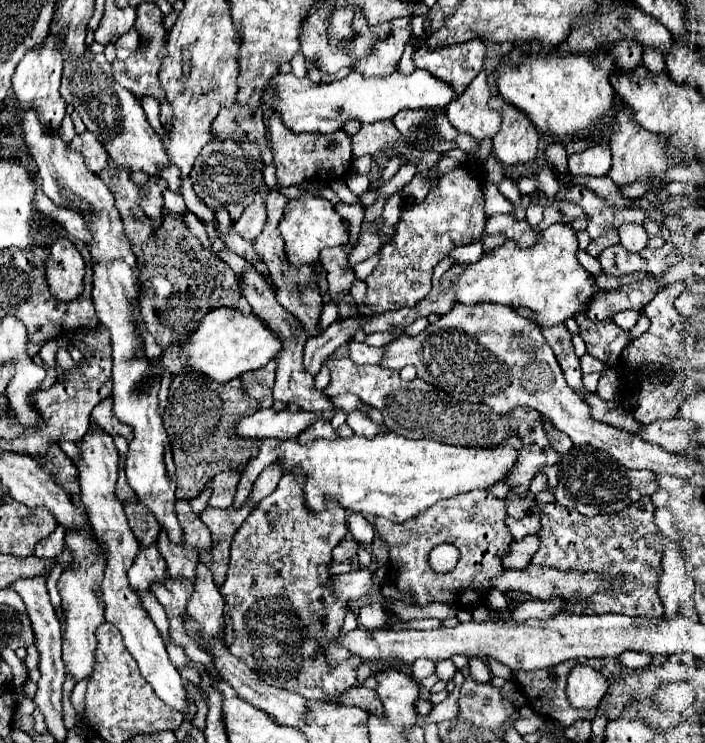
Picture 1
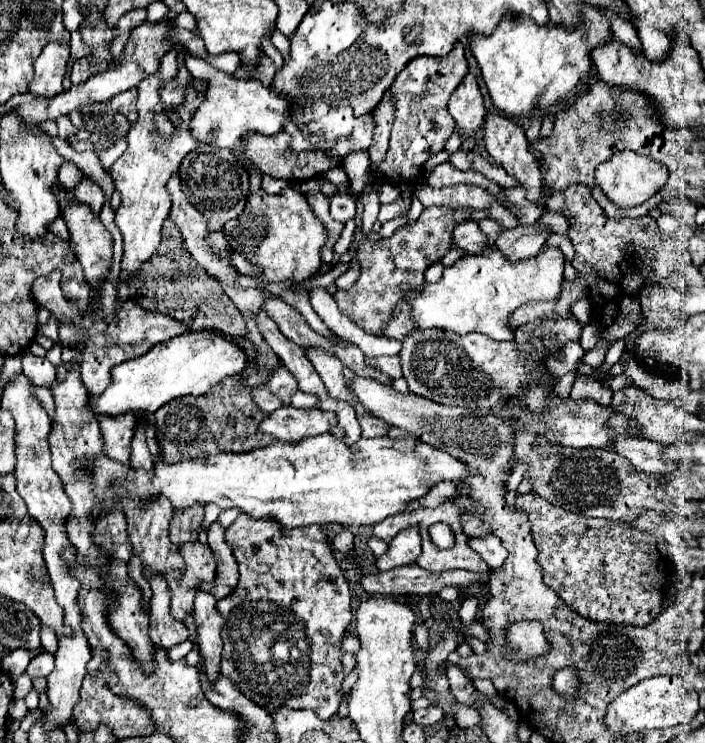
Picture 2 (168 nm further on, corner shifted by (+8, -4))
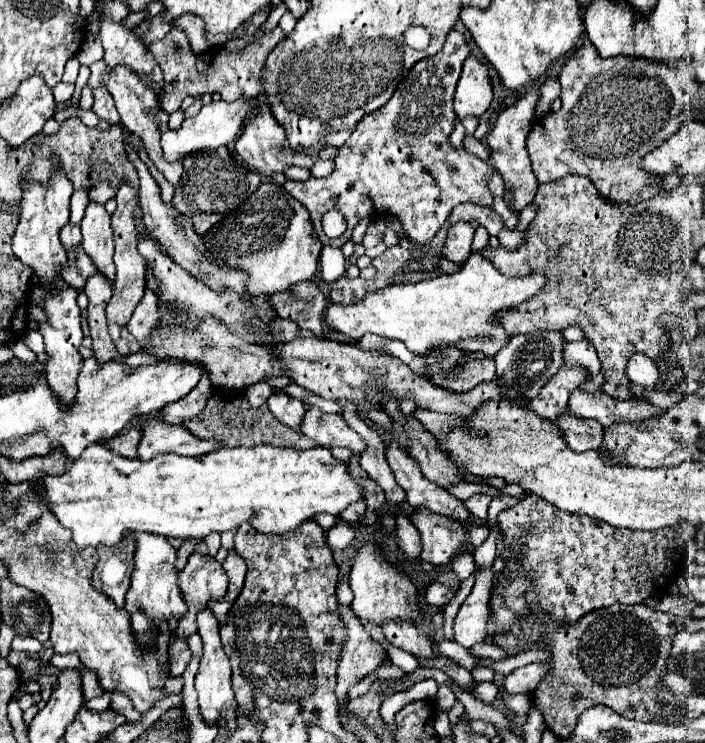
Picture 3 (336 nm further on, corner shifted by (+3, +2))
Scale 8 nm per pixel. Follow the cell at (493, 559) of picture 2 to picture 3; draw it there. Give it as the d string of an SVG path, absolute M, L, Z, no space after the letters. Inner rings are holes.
M471 524L469 528L469 540L473 542L473 546L481 546L489 536L489 528L485 524Z

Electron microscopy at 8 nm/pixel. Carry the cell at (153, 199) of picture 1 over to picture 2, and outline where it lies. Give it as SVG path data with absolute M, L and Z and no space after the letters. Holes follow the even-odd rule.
M180 44L174 46L174 50L170 50L162 62L160 62L160 70L148 78L144 78L138 86L138 102L136 102L136 110L138 110L138 120L136 124L132 124L126 142L128 142L128 152L118 158L114 162L114 166L110 168L110 176L114 180L114 188L120 194L120 208L116 210L116 226L122 232L124 238L124 256L122 256L122 272L120 272L120 284L118 284L118 300L126 302L128 300L128 278L132 278L142 262L146 262L154 250L160 244L160 228L162 222L168 218L168 192L166 192L166 182L168 178L180 168L182 158L194 150L196 138L192 138L188 134L188 118L192 116L192 110L204 100L204 94L198 96L194 92L194 84L188 86L186 90L186 102L182 102L176 110L182 116L182 122L176 124L176 132L170 140L164 140L158 132L154 132L154 112L164 110L164 106L160 106L158 100L158 88L160 82L170 82L176 76L178 70L178 62L176 62L176 54L180 52Z

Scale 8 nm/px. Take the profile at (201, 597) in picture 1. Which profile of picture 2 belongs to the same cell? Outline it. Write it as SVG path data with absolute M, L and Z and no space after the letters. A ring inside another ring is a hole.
M198 590L194 600L194 624L196 624L196 642L204 660L204 672L208 682L214 684L220 676L220 656L222 656L222 618L216 610L216 598L208 592Z

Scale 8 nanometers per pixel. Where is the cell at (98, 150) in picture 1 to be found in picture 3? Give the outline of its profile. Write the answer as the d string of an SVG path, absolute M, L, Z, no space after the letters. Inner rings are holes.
M89 202L85 216L81 220L83 250L91 256L95 266L107 280L115 276L113 264L113 228L111 228L111 214L99 202Z

